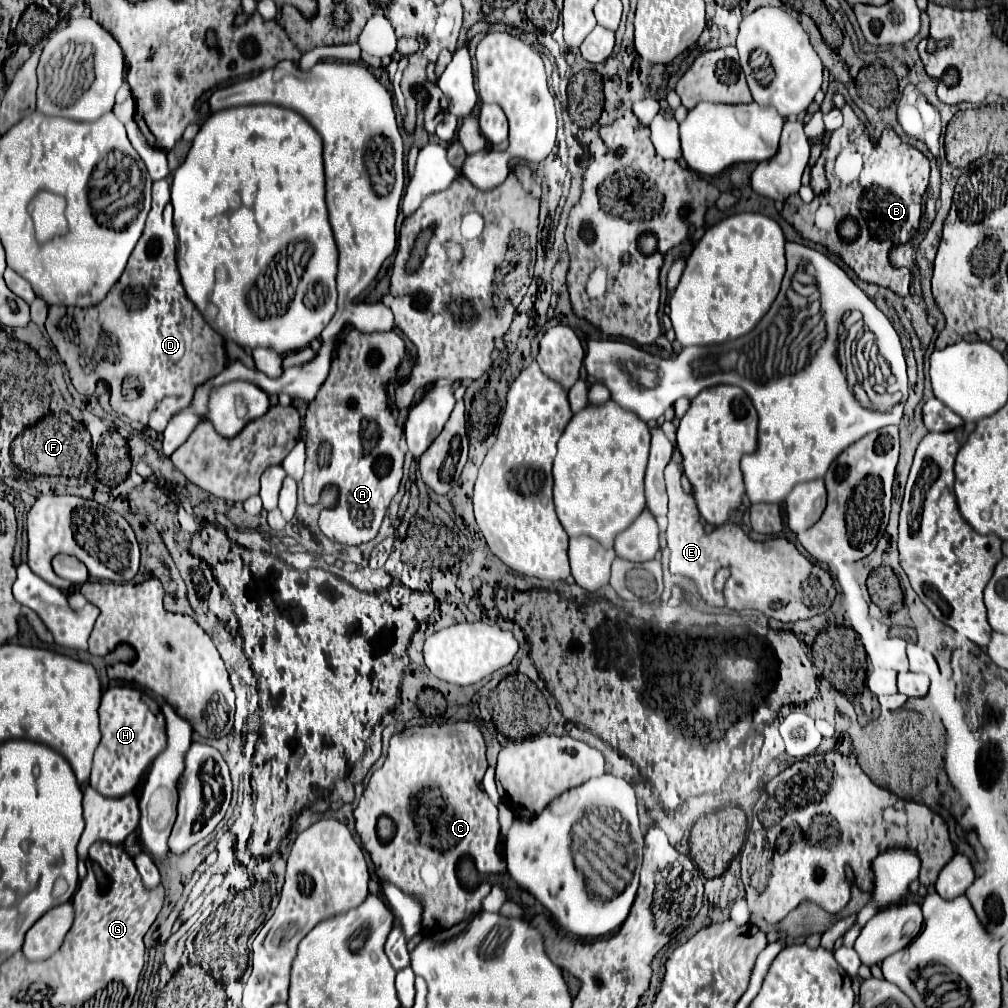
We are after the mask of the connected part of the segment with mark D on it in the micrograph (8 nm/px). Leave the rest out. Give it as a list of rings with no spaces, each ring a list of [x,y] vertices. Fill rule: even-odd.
[[[171,204],[163,208],[161,220],[169,218],[167,222],[151,224],[149,228],[149,218],[143,230],[143,236],[139,238],[127,268],[119,282],[111,288],[107,298],[91,308],[91,318],[99,322],[99,330],[103,334],[115,338],[117,342],[117,352],[109,354],[103,348],[103,366],[99,366],[99,380],[105,380],[111,390],[111,408],[117,414],[127,416],[129,420],[137,420],[141,424],[147,424],[151,410],[155,408],[157,402],[161,402],[167,396],[187,396],[193,398],[193,392],[197,386],[207,382],[219,372],[201,372],[205,368],[205,362],[223,362],[223,338],[205,322],[201,312],[195,308],[195,304],[187,298],[185,288],[181,284],[181,276],[177,270],[175,262],[175,250],[177,250],[177,234],[173,230],[171,222],[173,210]],[[149,296],[157,296],[155,304],[149,302]]]

